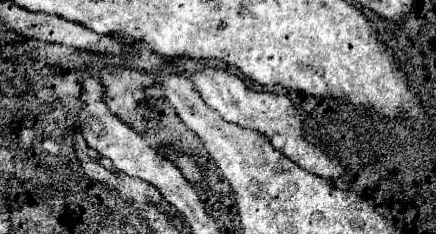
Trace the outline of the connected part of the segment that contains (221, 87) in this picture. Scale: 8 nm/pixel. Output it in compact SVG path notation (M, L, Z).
M202 68L196 74L186 74L186 76L192 80L194 90L212 110L216 110L220 116L224 116L232 124L264 134L270 140L270 144L276 146L276 150L286 154L286 158L300 164L308 172L314 172L318 176L328 176L328 178L340 178L344 174L344 168L334 160L332 152L322 152L320 148L306 142L302 116L296 112L294 104L286 96L256 92L248 88L238 76L232 76L220 68Z

